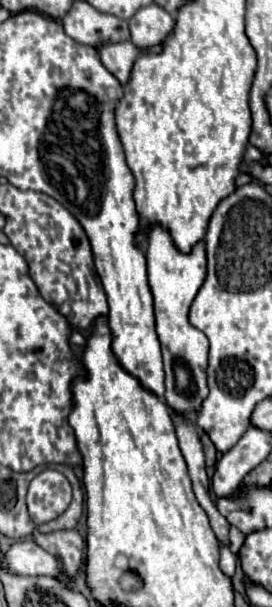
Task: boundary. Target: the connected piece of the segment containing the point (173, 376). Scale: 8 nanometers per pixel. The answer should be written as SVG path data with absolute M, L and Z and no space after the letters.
M152 226L148 230L148 248L146 248L146 262L148 262L148 282L154 296L154 312L156 312L156 334L162 344L162 358L164 358L164 370L166 370L166 394L164 400L176 414L182 416L194 416L200 412L200 406L204 398L208 396L208 380L206 380L206 368L208 368L208 338L202 330L196 330L188 322L188 310L192 300L196 298L204 276L206 276L206 254L204 254L204 242L198 242L190 254L182 254L174 242L172 236L162 226Z

